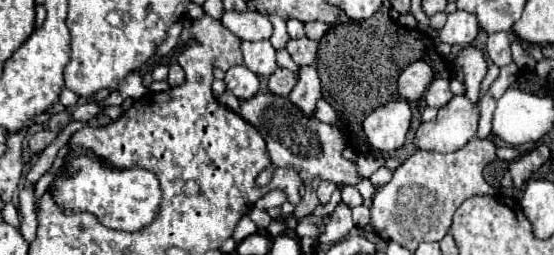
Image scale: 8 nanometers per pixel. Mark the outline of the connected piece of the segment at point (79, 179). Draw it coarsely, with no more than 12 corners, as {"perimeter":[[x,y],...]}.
{"perimeter":[[67,151],[51,181],[63,213],[135,233],[161,209],[149,169]]}

